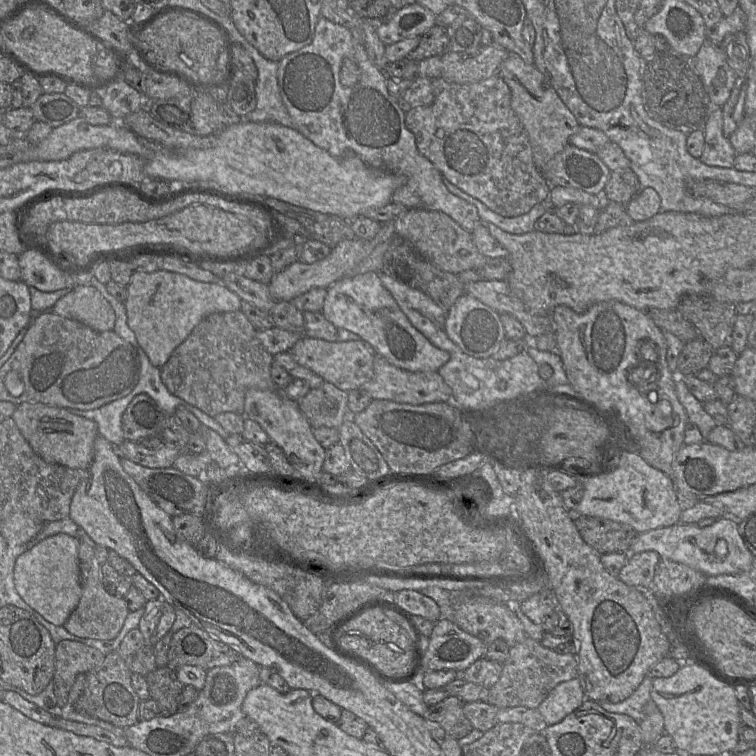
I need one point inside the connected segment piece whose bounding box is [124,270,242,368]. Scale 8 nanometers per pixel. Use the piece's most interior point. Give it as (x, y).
(163, 307)

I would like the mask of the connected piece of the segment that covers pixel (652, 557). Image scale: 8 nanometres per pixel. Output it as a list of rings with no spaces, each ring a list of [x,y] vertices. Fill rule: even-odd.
[[[655,551],[628,554],[628,561],[618,578],[628,586],[649,589],[659,560],[660,556]]]

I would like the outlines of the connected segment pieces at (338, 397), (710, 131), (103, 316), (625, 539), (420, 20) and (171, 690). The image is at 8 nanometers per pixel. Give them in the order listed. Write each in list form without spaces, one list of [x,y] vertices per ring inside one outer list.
[[[324,381],[296,402],[311,427],[339,428],[348,410],[347,391]]]
[[[717,108],[704,128],[705,145],[700,161],[708,166],[733,168],[738,155],[728,137],[723,134],[723,112]]]
[[[76,285],[53,305],[51,311],[96,331],[110,331],[115,326],[113,308],[91,285]]]
[[[573,515],[573,522],[586,544],[598,553],[628,553],[639,533],[631,526],[613,520]]]
[[[415,2],[399,10],[392,10],[384,22],[376,27],[376,33],[386,46],[411,37],[421,37],[436,24],[437,16]]]
[[[169,666],[157,667],[146,675],[152,698],[159,706],[159,715],[171,716],[180,710],[184,684],[178,679],[177,669]]]

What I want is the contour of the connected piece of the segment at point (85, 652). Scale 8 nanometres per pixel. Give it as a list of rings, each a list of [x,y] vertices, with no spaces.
[[[62,640],[55,647],[54,694],[57,706],[63,707],[76,677],[99,666],[106,655],[94,647],[73,640]]]

